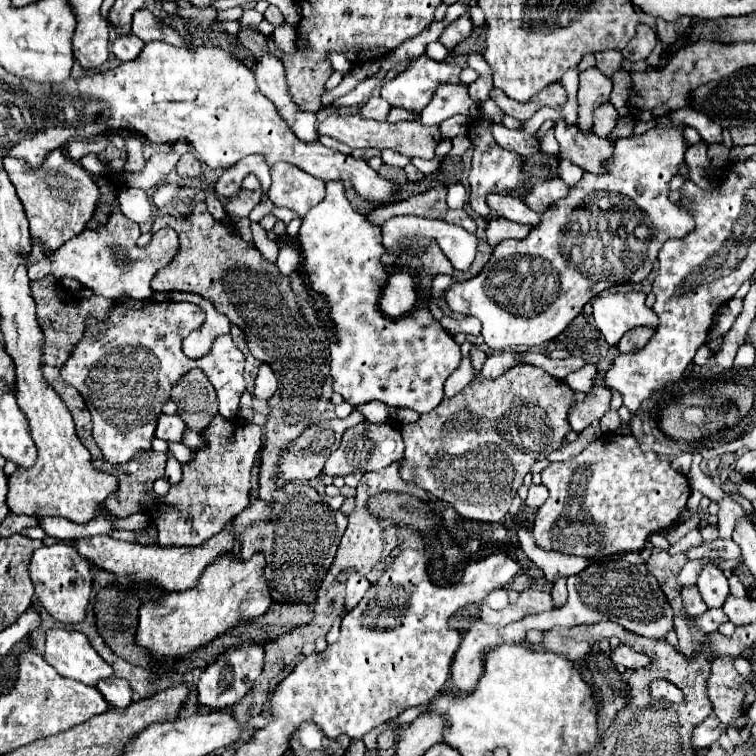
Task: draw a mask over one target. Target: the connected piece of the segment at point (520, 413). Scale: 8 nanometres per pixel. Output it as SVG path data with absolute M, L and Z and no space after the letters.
M523 364L495 380L481 380L479 386L469 386L453 398L443 398L429 414L421 414L417 422L401 426L405 462L415 470L413 482L433 496L449 502L463 518L499 522L509 512L517 488L523 484L531 464L543 460L563 444L563 438L569 432L569 406L579 402L581 394L583 392L569 388L563 380L553 378L543 368Z

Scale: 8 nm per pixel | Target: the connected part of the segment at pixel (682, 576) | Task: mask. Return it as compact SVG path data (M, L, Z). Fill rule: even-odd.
M689 560L683 568L681 568L681 572L677 574L677 582L683 586L683 588L691 588L693 584L695 584L695 560Z

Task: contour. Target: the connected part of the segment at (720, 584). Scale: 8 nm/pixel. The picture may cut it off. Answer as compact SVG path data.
M707 564L701 570L699 580L697 580L697 588L699 588L703 602L707 604L708 609L721 608L721 604L729 596L727 578L715 564Z

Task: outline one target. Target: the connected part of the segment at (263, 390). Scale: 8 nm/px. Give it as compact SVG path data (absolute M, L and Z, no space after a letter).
M261 364L259 374L257 374L257 378L255 378L253 394L255 394L257 398L267 400L267 398L271 398L271 396L275 394L275 390L277 390L277 378L275 378L273 370L271 370L267 364Z

